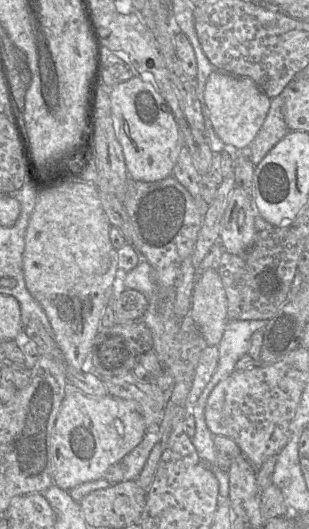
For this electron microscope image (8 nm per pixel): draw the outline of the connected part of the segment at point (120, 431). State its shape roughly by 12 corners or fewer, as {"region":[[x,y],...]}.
{"region":[[67,383],[53,484],[101,479],[142,441],[137,403]]}

